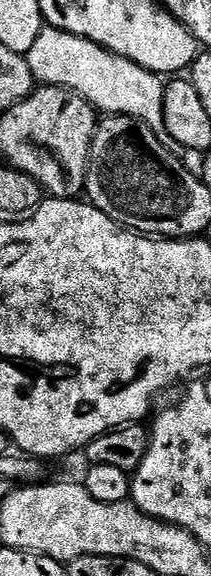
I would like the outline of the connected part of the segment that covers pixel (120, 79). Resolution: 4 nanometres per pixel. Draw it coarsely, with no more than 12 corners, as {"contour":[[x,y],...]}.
{"contour":[[44,26],[25,58],[40,84],[128,115],[163,147],[164,80]]}

